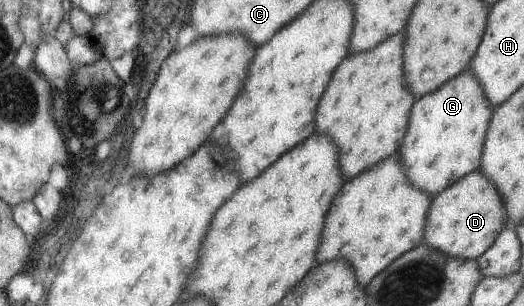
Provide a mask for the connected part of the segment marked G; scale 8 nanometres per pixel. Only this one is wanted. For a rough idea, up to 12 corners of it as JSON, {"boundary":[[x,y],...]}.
{"boundary":[[472,71],[418,97],[398,151],[434,197],[478,170],[496,107]]}

